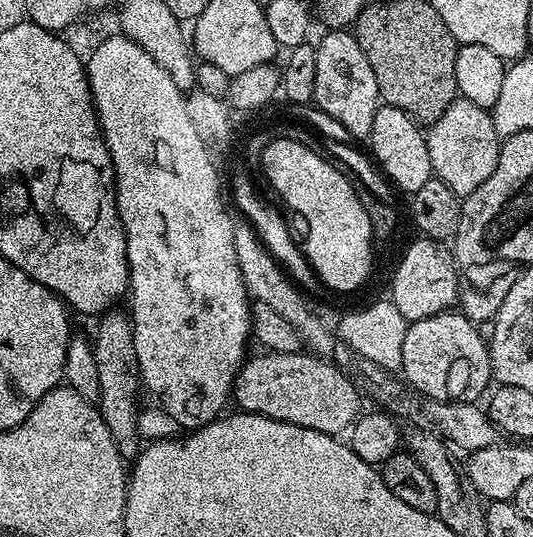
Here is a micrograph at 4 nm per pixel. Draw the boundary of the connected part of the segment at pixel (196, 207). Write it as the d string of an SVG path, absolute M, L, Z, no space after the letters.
M115 33L109 39L104 39L96 48L92 51L92 56L87 56L86 70L88 72L88 88L92 91L92 102L96 105L96 118L100 121L100 132L104 135L104 140L108 146L108 152L112 158L112 174L114 176L114 186L116 189L116 208L120 214L120 220L124 226L124 236L126 236L126 253L128 254L128 286L130 288L130 300L132 299L132 307L130 306L130 318L132 320L132 328L134 329L134 349L138 353L138 365L140 366L140 377L145 388L148 387L154 394L160 398L158 401L159 406L163 408L166 414L170 417L174 417L181 429L195 429L197 427L204 427L211 420L217 418L221 414L220 411L224 407L224 402L229 402L232 394L232 382L236 379L236 374L240 372L241 365L244 364L246 358L246 352L248 343L250 344L250 332L252 329L252 308L250 306L250 296L247 291L247 286L243 281L242 270L239 268L238 254L235 252L235 231L232 224L232 215L229 212L224 212L220 208L220 189L222 189L222 179L212 179L213 167L206 166L206 160L204 159L204 147L196 139L196 130L188 123L188 118L182 117L182 105L180 104L180 96L184 94L183 90L180 90L178 85L170 77L170 73L158 65L157 61L143 49L142 45L130 40L123 33Z

